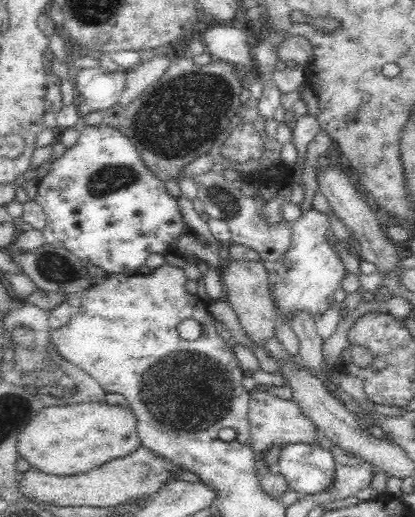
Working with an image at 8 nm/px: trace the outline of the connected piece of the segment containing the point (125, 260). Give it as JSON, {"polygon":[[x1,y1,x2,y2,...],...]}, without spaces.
{"polygon":[[109,125,85,126,80,132,77,142,72,147,66,148,65,153,61,157,49,162,48,168,41,173,38,178,38,183,35,185,37,196,34,201,43,208,43,212,45,212,47,216,46,227,42,229,43,238,45,238,45,242,49,243,51,246,63,247,71,251,71,253,83,263,89,262,95,266,99,266,101,269,104,269,107,274,128,275,137,273,137,270,145,265,147,258,151,254,157,253,166,255,171,244,183,233,185,223,182,219,177,199,167,193,164,183,145,166,145,163,141,160,141,156,139,156,139,150,135,148,133,142,131,142,125,134,117,130,117,128]]}

